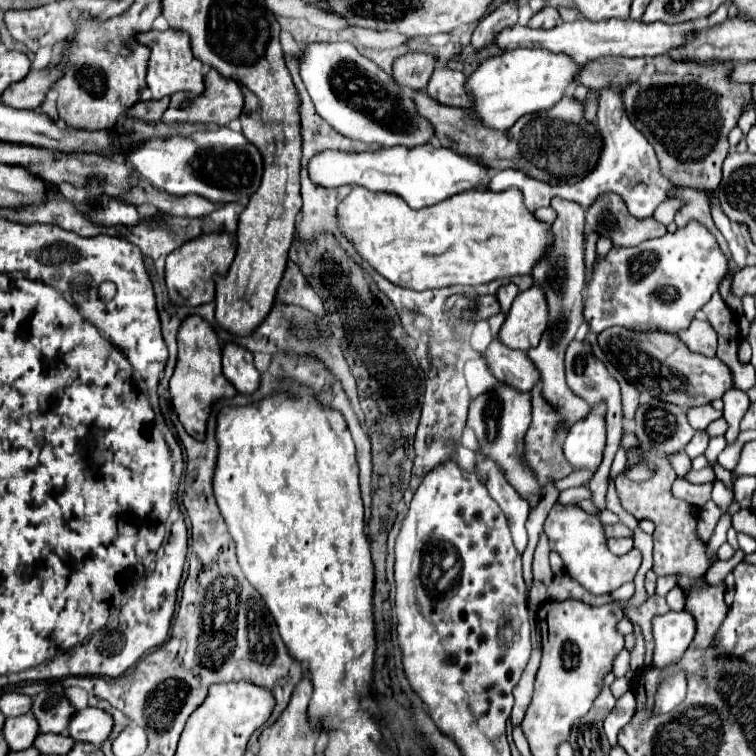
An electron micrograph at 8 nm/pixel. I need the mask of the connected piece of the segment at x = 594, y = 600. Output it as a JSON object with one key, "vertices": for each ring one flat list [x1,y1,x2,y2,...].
{"vertices":[[566,574,554,576,554,582,547,588,547,596,548,599,553,599,553,601,564,601,567,599,582,600,582,602,586,602,590,606,602,606,602,604,614,602,610,594,604,594,604,596,588,594,586,588,576,584,576,580,568,578]]}

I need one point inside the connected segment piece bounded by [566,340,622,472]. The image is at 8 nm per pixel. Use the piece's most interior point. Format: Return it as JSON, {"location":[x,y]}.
{"location":[587,377]}

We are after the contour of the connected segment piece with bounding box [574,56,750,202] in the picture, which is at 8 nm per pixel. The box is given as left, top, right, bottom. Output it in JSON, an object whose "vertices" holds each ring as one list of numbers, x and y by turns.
{"vertices":[[606,56,600,60,592,60,580,66,580,76,574,82,580,82,592,90,600,90,604,86,620,84,622,100,632,124,646,136,646,140,654,146,656,156,660,160,662,174,668,176,678,186,696,188,706,194,708,202,720,184,722,164,730,152,728,132,736,126,744,104,750,100,748,84,732,84,728,80,730,66,728,64,694,64,694,62,676,62,668,56,656,58,620,58]]}

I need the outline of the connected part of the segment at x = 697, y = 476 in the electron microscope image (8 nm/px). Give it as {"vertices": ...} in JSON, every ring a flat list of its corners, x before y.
{"vertices":[[706,466,704,470,692,470,688,476,686,476,690,482,696,482,696,484,700,484,700,482,714,482,716,480,716,474,714,474,714,468,712,466]]}

